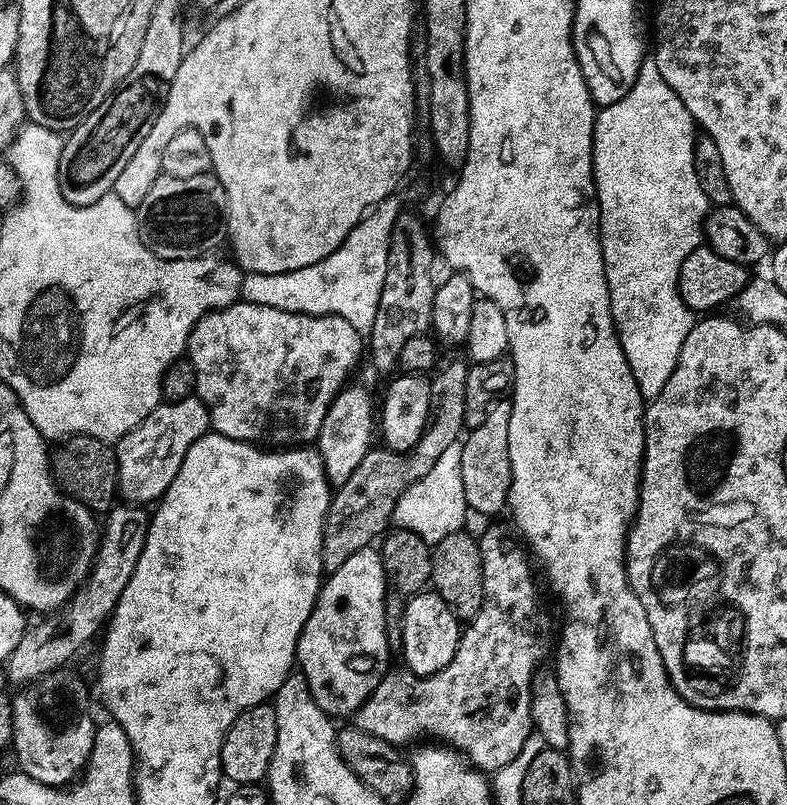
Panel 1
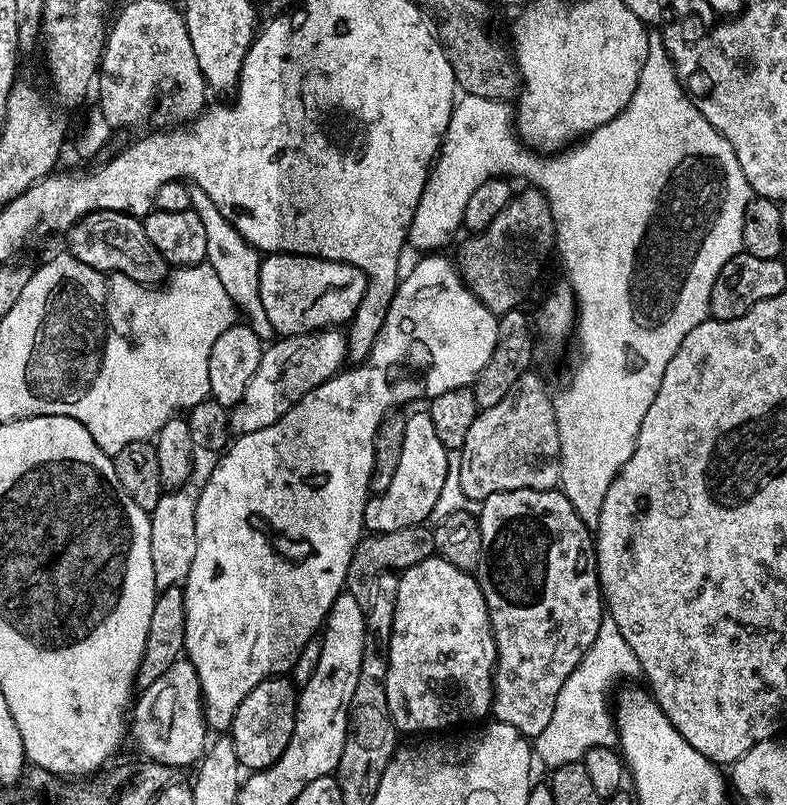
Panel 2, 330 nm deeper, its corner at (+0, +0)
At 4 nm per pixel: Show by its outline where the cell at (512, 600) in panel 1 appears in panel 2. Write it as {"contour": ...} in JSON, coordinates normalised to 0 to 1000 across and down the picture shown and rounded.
{"contour":[[[695,606],[694,609],[643,609],[633,614],[623,614],[607,631],[607,645],[612,658],[612,698],[607,707],[610,732],[618,743],[618,753],[623,763],[623,778],[630,799],[630,836],[625,839],[625,883],[624,888],[634,898],[643,902],[653,902],[662,912],[672,917],[680,917],[694,907],[704,887],[704,872],[709,872],[709,857],[724,842],[724,837],[740,822],[745,807],[750,807],[750,798],[760,788],[760,778],[770,763],[770,752],[762,739],[762,719],[757,712],[757,678],[753,662],[734,643],[729,629],[717,617],[715,610]]]}

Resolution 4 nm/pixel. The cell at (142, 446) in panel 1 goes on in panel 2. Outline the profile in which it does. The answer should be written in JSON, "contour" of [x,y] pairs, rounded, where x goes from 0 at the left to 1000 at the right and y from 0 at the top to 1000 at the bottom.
{"contour":[[[432,410],[388,412],[385,417],[347,421],[334,434],[332,452],[318,470],[310,492],[290,513],[291,533],[300,542],[311,542],[353,524],[368,504],[433,461],[442,446],[442,419]]]}

